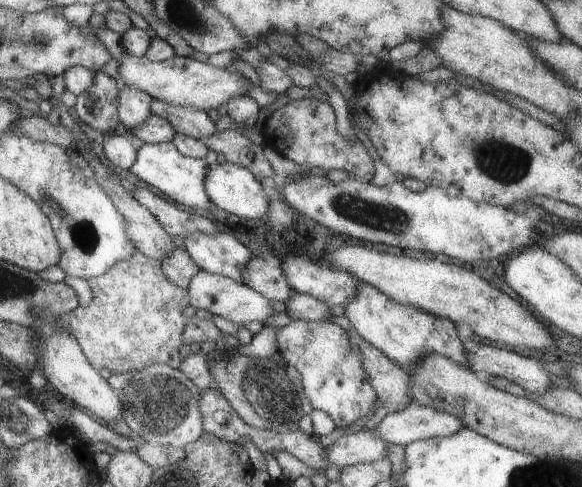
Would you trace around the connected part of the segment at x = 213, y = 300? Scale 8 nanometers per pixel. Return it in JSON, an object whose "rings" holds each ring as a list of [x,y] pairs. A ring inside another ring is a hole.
{"rings":[[[199,270],[196,274],[193,274],[186,288],[189,298],[188,305],[195,309],[203,309],[203,311],[208,310],[213,316],[219,315],[219,317],[223,317],[237,325],[247,322],[262,323],[264,319],[274,313],[271,310],[271,305],[269,305],[270,301],[251,289],[247,284],[207,270]]]}

